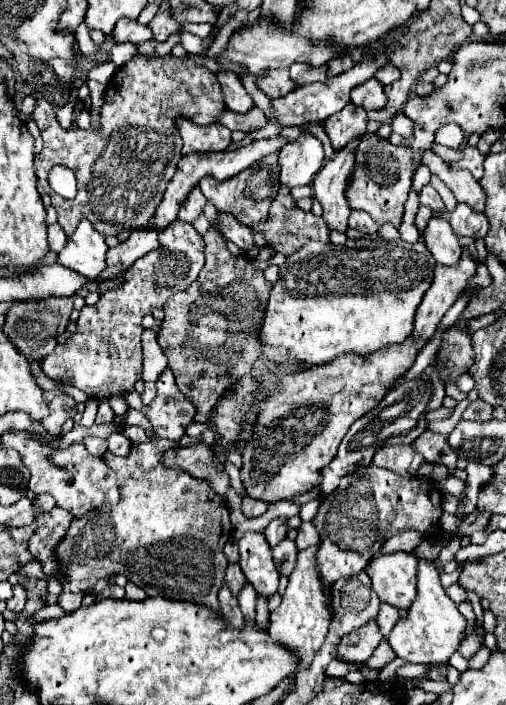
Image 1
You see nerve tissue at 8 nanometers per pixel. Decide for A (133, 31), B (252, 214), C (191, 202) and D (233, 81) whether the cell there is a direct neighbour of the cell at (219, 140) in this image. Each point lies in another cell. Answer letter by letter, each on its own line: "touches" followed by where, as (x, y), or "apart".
A: apart
B: apart
C: apart
D: apart

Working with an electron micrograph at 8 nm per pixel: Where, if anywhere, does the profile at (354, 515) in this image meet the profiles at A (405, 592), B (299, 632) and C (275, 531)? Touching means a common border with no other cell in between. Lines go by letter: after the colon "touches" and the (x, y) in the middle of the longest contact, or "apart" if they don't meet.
A: touches (370, 561)
B: touches (320, 573)
C: apart

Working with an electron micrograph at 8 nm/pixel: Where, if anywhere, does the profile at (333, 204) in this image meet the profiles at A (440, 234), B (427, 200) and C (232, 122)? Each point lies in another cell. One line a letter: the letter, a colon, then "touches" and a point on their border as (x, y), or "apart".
A: apart
B: apart
C: apart

